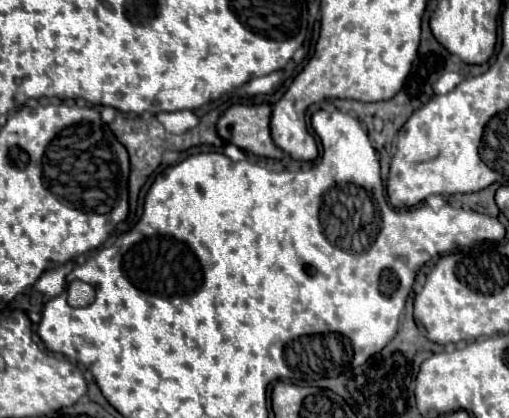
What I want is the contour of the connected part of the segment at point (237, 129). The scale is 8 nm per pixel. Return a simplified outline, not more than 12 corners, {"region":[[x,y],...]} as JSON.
{"region":[[236,104],[218,136],[244,152],[280,160],[270,138],[272,106]]}

